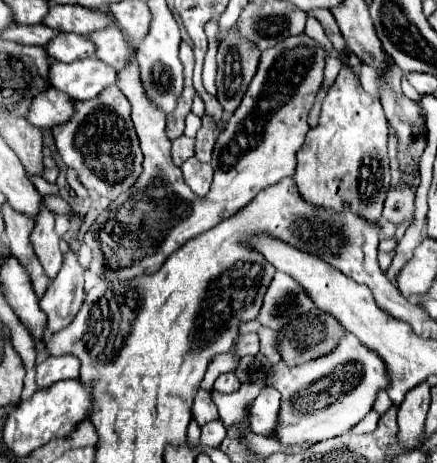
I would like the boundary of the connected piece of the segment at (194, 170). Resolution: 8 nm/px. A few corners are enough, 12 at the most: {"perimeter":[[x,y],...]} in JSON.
{"perimeter":[[190,157],[182,163],[184,183],[204,197],[212,183],[212,167]]}

